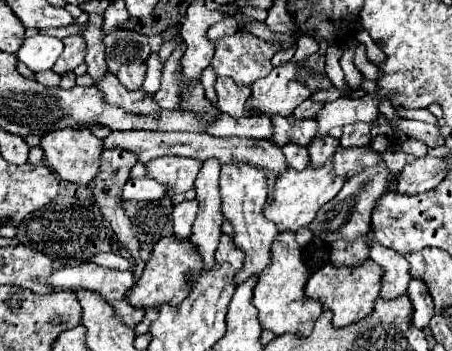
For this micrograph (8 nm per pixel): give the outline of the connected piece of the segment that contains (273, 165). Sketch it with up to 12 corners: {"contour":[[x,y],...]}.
{"contour":[[112,130],[104,148],[122,146],[138,162],[188,156],[286,170],[270,140],[206,132]]}

